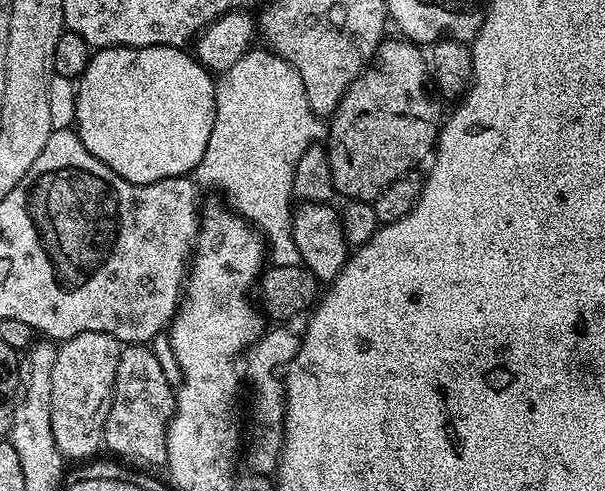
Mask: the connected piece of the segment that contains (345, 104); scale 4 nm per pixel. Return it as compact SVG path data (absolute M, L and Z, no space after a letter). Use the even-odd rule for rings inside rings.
M405 38L390 39L383 39L378 45L370 63L346 87L338 109L328 120L328 139L324 147L330 159L335 193L346 200L373 202L388 186L392 186L392 182L396 182L396 178L415 171L418 163L435 151L438 133L442 131L443 105L432 91L432 73L423 49Z

